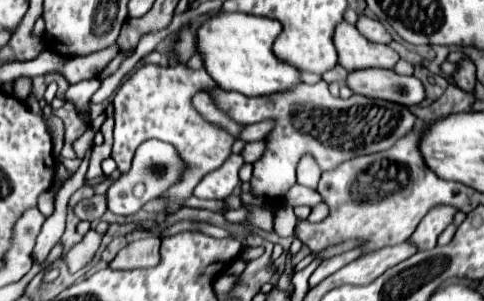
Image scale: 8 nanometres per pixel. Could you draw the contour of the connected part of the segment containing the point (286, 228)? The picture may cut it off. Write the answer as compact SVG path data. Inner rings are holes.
M283 205L281 209L277 209L275 213L275 233L279 237L293 237L295 233L295 213L291 205Z

